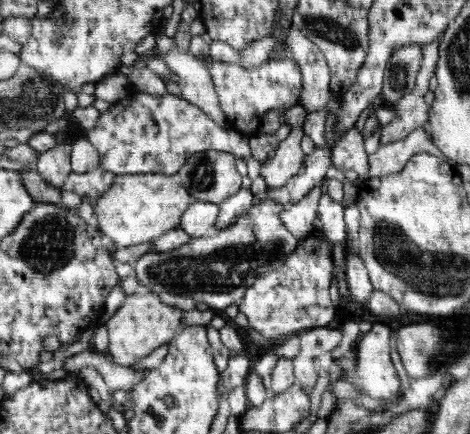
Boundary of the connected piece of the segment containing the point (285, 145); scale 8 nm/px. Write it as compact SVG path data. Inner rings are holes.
M293 128L280 142L275 156L261 163L259 175L265 180L267 188L281 188L297 174L306 155L301 148L303 135L302 128Z

